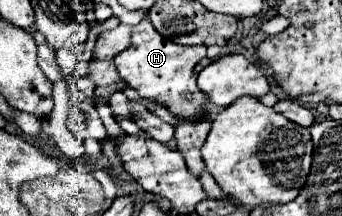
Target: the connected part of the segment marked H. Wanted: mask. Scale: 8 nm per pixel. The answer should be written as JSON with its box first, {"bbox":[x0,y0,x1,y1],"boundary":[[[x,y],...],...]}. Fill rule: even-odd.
{"bbox":[113,19,207,119],"boundary":[[[141,19],[137,25],[133,25],[131,31],[131,45],[117,53],[113,57],[113,63],[119,71],[119,75],[127,81],[129,87],[137,89],[141,97],[149,99],[155,105],[167,107],[175,119],[193,119],[193,115],[205,115],[205,95],[201,95],[197,83],[195,83],[195,75],[193,75],[193,67],[205,57],[207,47],[205,45],[193,45],[193,47],[183,47],[177,45],[175,41],[163,37],[157,33],[157,29],[149,23],[149,19]]]}

